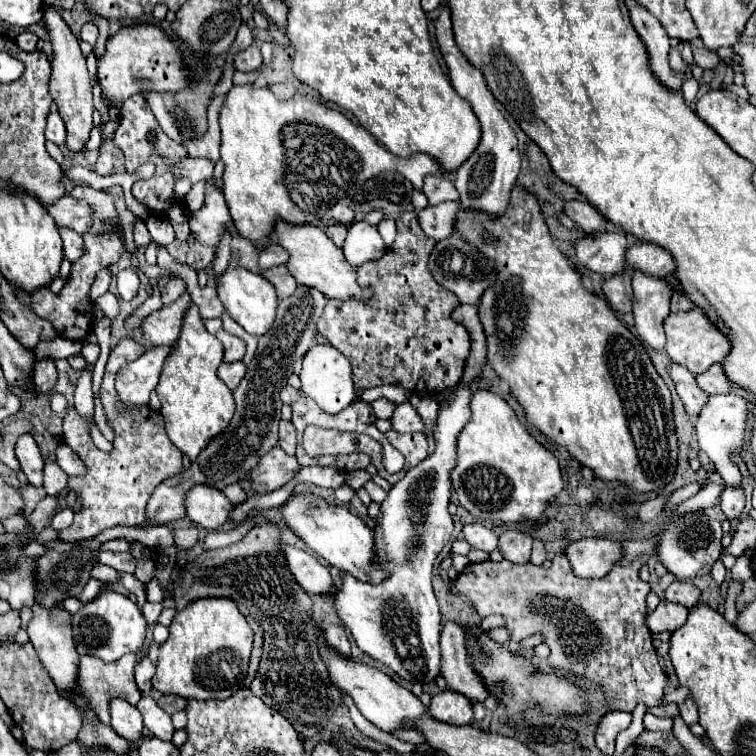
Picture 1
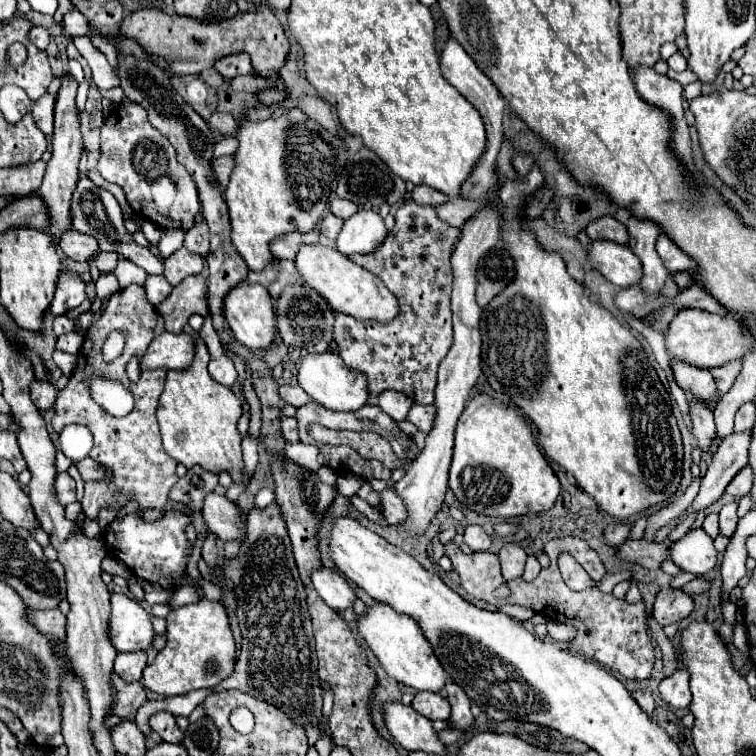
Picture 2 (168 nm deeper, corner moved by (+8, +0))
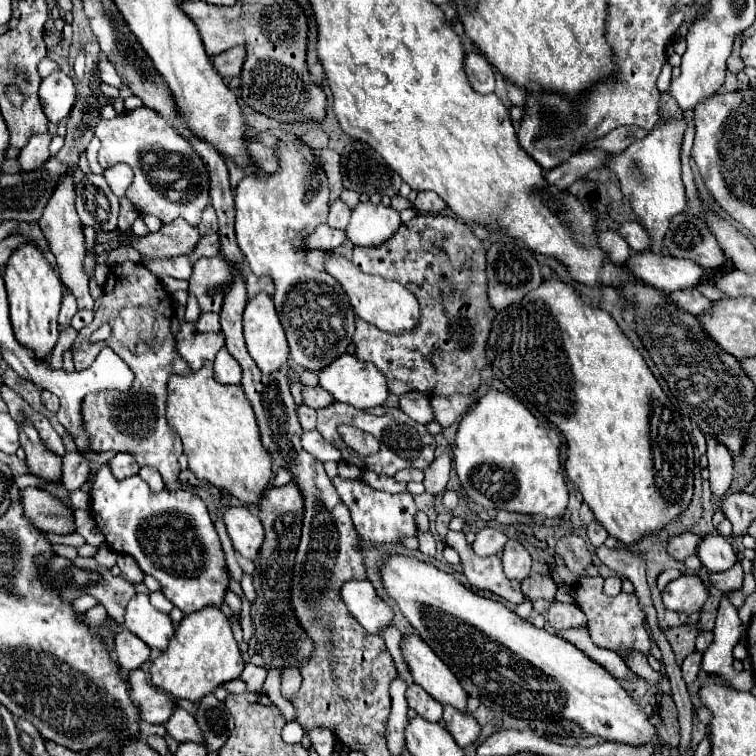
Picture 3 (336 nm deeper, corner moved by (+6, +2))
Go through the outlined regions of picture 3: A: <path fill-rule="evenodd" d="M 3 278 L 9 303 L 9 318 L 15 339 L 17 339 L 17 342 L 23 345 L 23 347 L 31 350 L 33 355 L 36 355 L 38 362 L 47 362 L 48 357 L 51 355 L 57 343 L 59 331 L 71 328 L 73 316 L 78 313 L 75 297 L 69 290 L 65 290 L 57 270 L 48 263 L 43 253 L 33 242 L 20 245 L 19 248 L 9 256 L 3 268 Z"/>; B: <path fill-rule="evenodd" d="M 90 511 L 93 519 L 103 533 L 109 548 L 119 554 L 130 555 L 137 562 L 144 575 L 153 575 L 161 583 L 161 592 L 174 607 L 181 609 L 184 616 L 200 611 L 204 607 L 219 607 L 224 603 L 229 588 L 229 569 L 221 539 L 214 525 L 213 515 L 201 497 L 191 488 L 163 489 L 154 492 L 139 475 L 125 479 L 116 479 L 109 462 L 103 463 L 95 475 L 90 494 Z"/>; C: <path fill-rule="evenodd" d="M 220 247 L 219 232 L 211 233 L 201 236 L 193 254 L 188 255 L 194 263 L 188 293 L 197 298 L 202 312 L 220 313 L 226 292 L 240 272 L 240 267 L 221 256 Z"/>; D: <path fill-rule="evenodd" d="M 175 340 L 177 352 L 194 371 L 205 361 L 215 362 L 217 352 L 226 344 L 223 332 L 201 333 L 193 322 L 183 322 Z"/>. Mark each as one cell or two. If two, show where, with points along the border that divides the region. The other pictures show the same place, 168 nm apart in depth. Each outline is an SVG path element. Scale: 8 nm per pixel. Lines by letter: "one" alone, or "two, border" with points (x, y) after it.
A: two, border (65, 290), (57, 316), (57, 324), (60, 329)
B: one
C: two, border (219, 254), (201, 256), (194, 264)
D: one

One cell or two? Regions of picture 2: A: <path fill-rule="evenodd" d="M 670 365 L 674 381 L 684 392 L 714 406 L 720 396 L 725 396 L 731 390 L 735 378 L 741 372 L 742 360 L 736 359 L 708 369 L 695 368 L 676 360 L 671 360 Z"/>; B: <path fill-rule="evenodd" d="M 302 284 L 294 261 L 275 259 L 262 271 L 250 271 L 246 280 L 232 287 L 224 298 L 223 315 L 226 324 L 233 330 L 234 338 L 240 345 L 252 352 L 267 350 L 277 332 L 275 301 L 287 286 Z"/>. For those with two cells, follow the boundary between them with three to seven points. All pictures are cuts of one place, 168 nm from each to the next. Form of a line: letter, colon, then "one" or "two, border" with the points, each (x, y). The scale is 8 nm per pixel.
A: two, border (707, 370), (710, 372), (716, 393), (719, 396)
B: two, border (245, 280), (259, 283), (274, 301)

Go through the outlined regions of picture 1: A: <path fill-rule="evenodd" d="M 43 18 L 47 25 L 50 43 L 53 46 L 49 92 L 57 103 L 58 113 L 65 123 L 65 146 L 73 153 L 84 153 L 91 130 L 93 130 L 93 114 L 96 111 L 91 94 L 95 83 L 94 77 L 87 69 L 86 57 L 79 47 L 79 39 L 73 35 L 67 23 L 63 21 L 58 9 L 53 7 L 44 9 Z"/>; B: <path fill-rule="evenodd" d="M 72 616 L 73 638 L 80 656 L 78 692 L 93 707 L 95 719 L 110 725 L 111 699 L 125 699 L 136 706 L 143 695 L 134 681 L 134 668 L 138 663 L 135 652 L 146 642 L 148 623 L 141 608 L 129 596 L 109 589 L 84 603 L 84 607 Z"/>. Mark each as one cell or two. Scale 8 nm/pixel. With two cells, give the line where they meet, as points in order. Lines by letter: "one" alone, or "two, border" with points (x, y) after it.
A: one
B: two, border (134, 653), (125, 653), (114, 660), (105, 660), (92, 654), (80, 656)

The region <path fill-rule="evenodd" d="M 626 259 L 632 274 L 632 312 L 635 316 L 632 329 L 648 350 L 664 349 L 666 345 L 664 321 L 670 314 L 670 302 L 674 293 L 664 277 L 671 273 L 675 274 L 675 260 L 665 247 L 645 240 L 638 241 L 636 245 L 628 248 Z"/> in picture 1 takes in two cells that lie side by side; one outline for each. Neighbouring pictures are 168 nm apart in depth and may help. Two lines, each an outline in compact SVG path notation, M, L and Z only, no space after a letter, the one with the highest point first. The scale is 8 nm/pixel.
M638 241L628 248L626 259L631 271L638 270L661 278L675 274L676 264L671 253L653 242Z
M634 270L632 274L633 331L650 349L664 349L666 335L664 321L670 314L673 289L664 278Z

